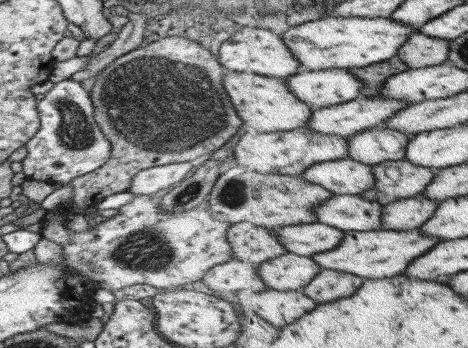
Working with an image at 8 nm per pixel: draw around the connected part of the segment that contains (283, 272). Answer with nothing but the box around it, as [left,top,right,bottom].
[259,253,321,291]

